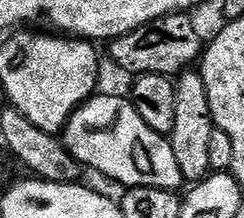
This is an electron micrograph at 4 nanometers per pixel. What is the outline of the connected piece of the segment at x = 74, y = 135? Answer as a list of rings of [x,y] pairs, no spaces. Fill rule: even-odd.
[[[93,94],[91,99],[87,99],[69,117],[62,132],[64,148],[76,158],[77,164],[101,171],[106,178],[121,183],[121,188],[153,187],[163,191],[179,192],[181,190],[180,186],[185,186],[186,180],[182,177],[182,169],[178,169],[178,161],[174,161],[174,149],[171,142],[165,136],[154,133],[154,129],[150,129],[146,125],[146,121],[142,121],[142,117],[138,117],[131,98],[119,99],[116,95],[100,94]]]

